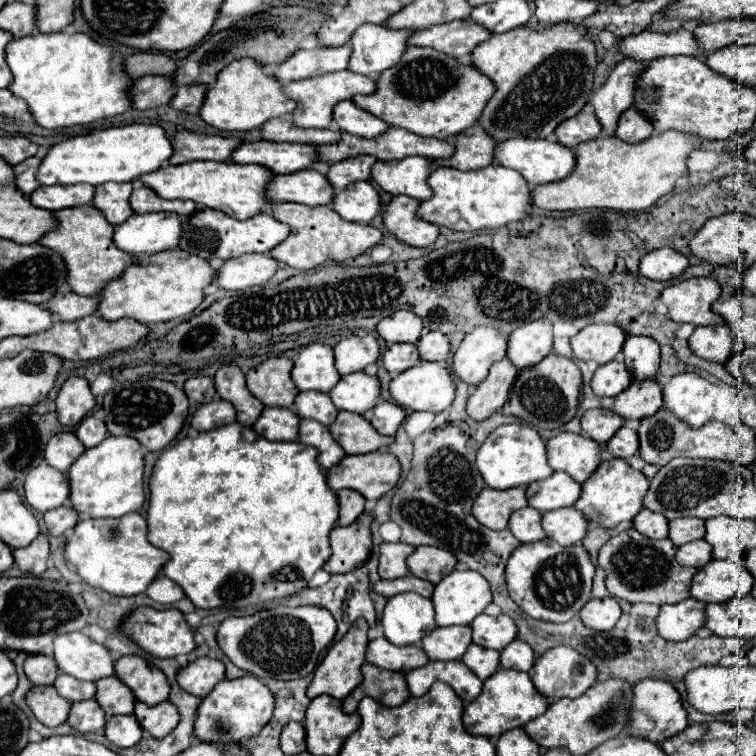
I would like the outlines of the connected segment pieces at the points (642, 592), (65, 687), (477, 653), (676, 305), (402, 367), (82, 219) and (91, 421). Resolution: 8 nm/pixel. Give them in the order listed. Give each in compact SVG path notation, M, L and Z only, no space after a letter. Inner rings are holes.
M636 529L618 533L600 549L598 565L606 571L606 587L628 603L678 603L690 597L690 583L696 573L694 567L682 567L676 561L676 545L670 539L648 539Z
M60 675L54 683L56 691L66 697L68 701L76 703L76 701L84 701L84 699L92 699L96 695L96 685L88 683L88 681L80 681L74 679L72 675Z
M470 645L468 651L464 653L462 661L482 679L486 681L500 665L500 651L494 651L494 649L484 649L480 645Z
M698 277L666 287L660 295L660 301L668 307L668 317L676 323L720 325L724 319L712 313L712 301L718 297L718 281L712 277Z
M394 343L384 353L384 367L388 369L388 373L402 373L418 361L420 355L414 343Z
M92 205L60 209L60 211L54 211L52 215L56 219L56 227L48 231L38 243L42 247L56 251L64 259L66 271L68 271L66 283L70 291L74 291L76 295L82 295L82 297L98 295L98 291L108 281L116 279L116 275L124 271L124 265L128 265L128 261L134 261L132 257L124 257L120 249L112 249L114 225L104 225L104 221L100 221L100 213L96 213Z
M94 415L84 417L76 429L76 437L80 437L86 447L96 447L98 443L102 443L106 439L106 433L106 423Z

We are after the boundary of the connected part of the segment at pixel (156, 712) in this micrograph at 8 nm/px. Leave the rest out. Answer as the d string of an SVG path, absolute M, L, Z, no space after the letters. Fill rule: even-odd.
M136 701L134 715L138 717L138 721L144 727L144 731L148 735L156 737L156 739L166 737L168 733L172 733L176 729L178 721L180 721L180 713L178 713L178 709L170 701L158 703L154 707Z

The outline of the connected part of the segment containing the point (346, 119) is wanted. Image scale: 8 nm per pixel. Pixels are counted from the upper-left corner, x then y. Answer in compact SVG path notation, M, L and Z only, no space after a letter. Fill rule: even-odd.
M340 101L334 107L332 117L342 131L360 137L378 137L380 133L384 133L384 129L388 129L388 125L384 125L384 121L380 121L378 117L372 117L362 109L356 109L352 101Z

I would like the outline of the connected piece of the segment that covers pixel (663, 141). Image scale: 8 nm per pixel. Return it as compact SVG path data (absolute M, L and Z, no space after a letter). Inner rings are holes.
M656 133L650 141L628 145L618 137L598 137L574 149L574 171L556 183L536 185L530 191L530 203L542 211L576 211L576 209L614 209L646 211L662 195L674 189L678 177L686 173L686 159L700 141L684 133Z

